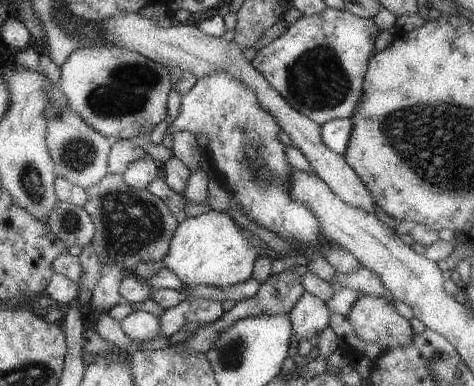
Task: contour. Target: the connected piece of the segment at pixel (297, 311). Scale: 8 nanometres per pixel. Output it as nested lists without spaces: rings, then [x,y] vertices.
[[[304,291],[292,305],[288,313],[290,327],[296,339],[299,339],[304,351],[323,329],[326,329],[330,312],[325,302]]]

